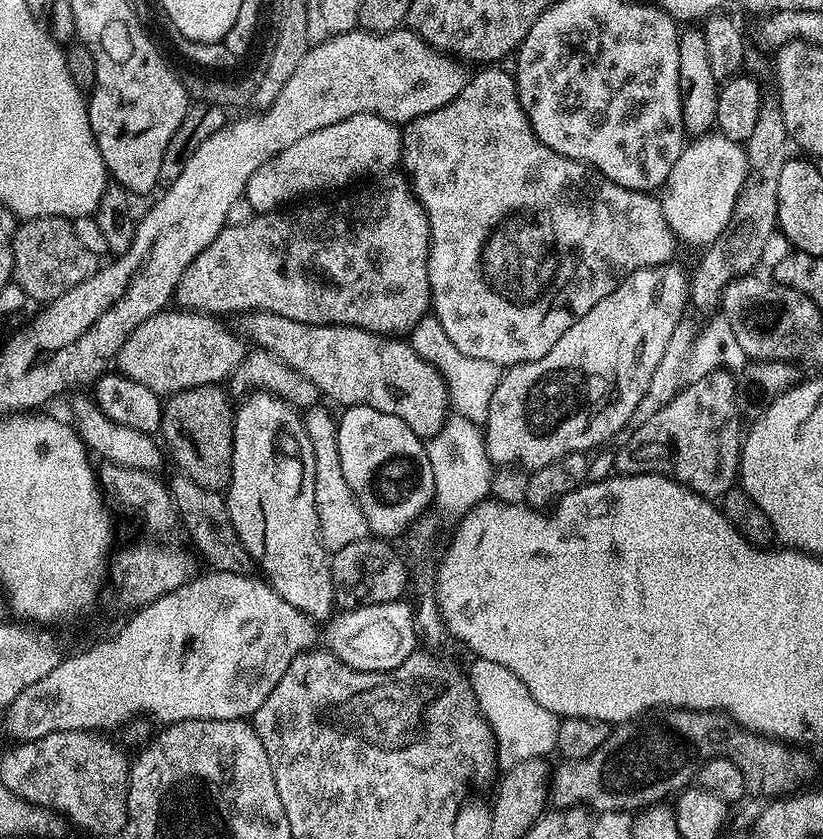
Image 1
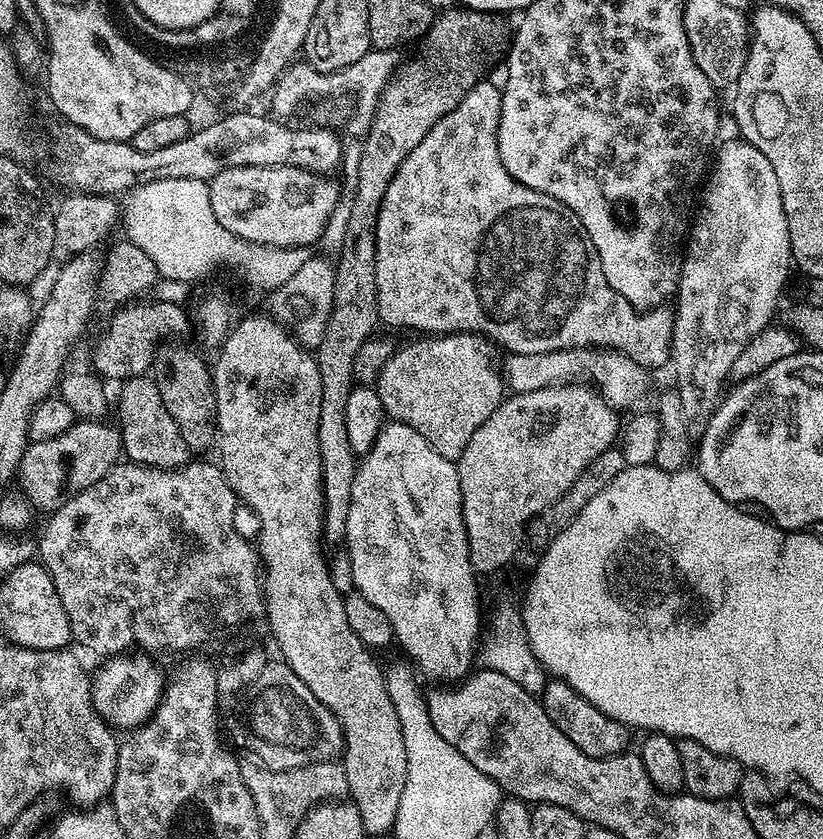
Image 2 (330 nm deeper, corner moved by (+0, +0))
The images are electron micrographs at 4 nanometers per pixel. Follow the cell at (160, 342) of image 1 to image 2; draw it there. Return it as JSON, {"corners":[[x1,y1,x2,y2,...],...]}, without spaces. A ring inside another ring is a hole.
{"corners":[[316,254,298,274,293,274,271,297,271,315,279,320,302,347,315,350,326,335,326,322,334,306,334,286,336,285,336,265,331,259],[321,256,321,257,320,257]]}

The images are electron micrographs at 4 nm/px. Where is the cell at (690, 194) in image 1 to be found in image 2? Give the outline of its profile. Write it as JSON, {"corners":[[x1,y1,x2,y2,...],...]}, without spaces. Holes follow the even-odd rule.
{"corners":[[743,138,719,145,702,188,694,223,686,237,680,283,674,297,670,366,674,368,678,384,676,393,681,399,687,436,693,442,704,436,719,404,722,382,729,379,735,359,746,350,754,334,773,323,776,303,788,280,788,267,791,269,793,264,790,230,786,226,786,210,782,206,782,191,774,166,770,166,762,150]]}

